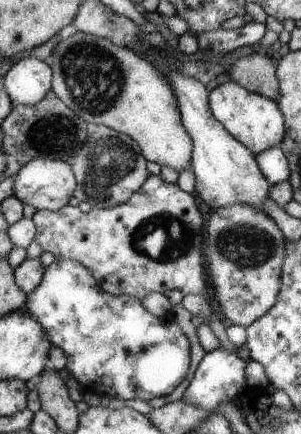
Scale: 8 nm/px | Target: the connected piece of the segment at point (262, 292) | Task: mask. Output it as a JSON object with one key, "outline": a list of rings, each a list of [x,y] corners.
{"outline":[[[235,203],[231,207],[208,209],[207,279],[211,279],[211,304],[226,323],[243,327],[262,318],[278,302],[282,289],[285,236],[271,216],[263,211]]]}

